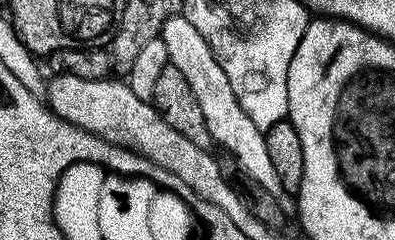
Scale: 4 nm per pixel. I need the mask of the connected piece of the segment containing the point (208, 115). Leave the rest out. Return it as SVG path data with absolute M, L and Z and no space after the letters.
M174 16L165 21L159 37L163 44L167 44L169 65L179 68L179 72L187 76L187 84L191 84L191 93L195 100L199 100L199 108L207 120L207 132L211 132L214 143L218 147L226 146L237 157L248 181L258 182L267 188L267 192L280 195L279 172L275 172L275 164L271 164L271 156L267 156L265 131L253 123L247 112L243 112L243 104L239 104L235 88L231 88L231 80L227 80L227 72L223 72L223 64L215 60L215 52L211 52L211 44L199 36L199 28L195 28L195 24L183 16Z

